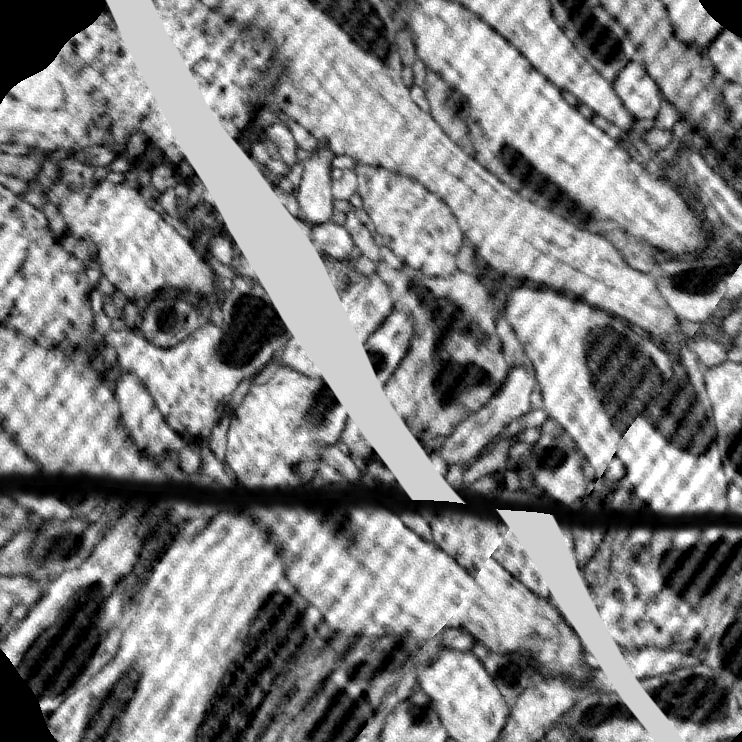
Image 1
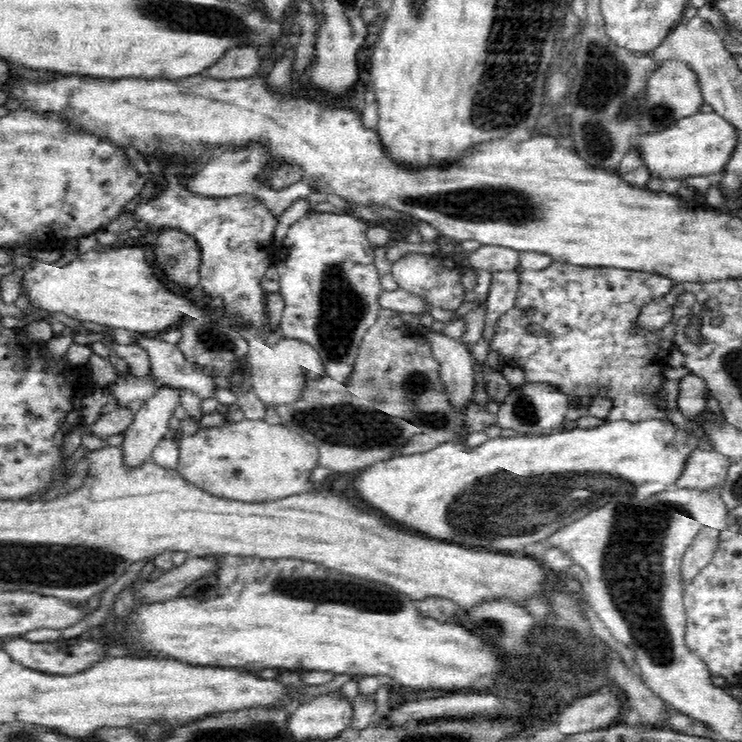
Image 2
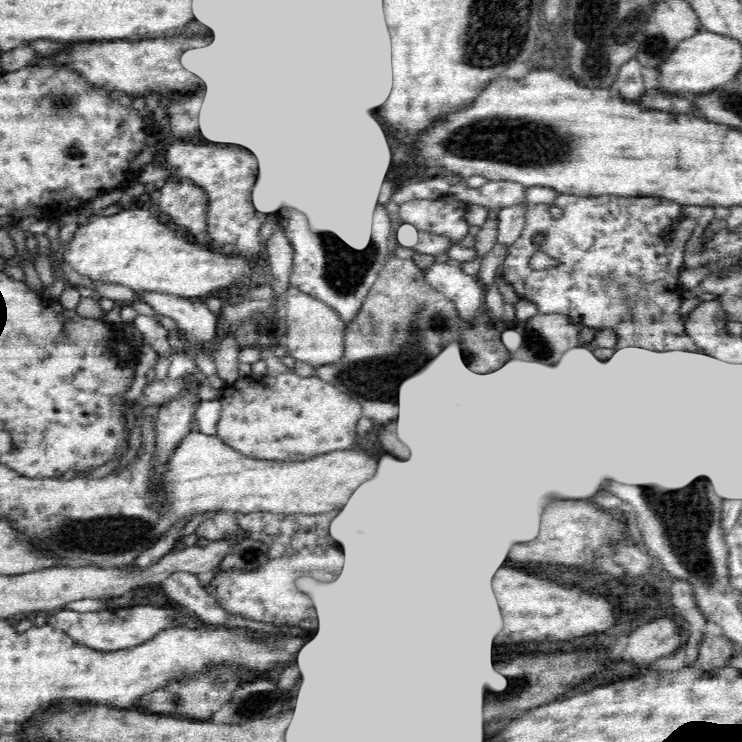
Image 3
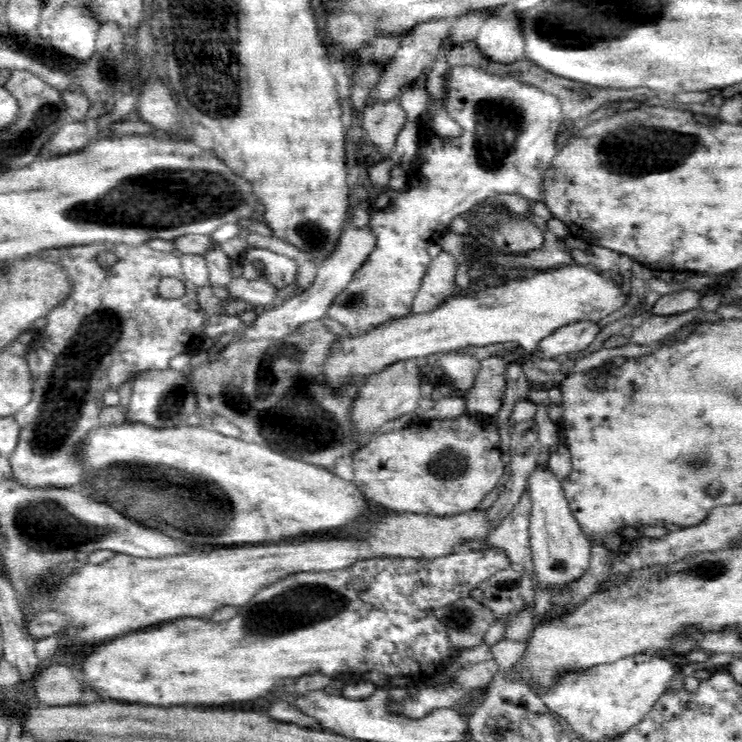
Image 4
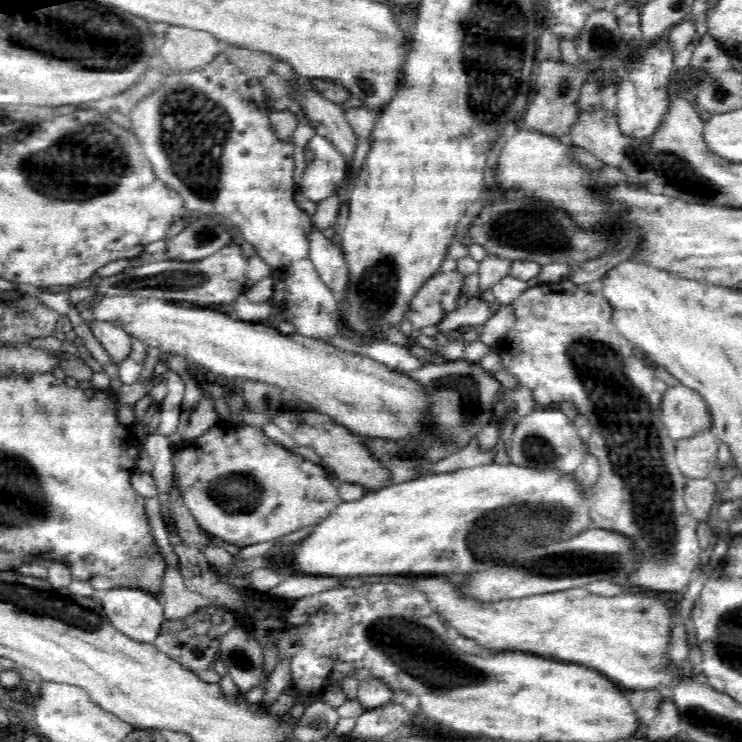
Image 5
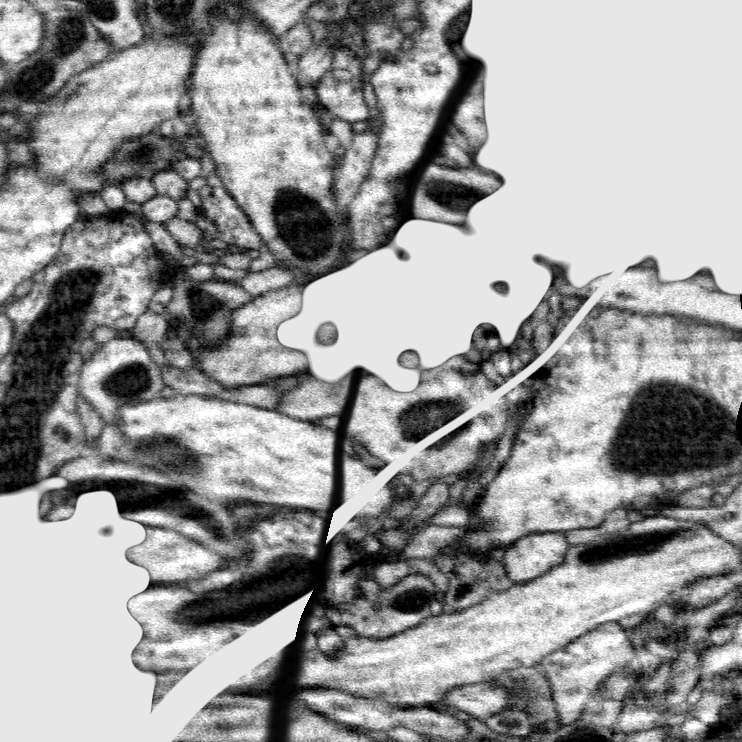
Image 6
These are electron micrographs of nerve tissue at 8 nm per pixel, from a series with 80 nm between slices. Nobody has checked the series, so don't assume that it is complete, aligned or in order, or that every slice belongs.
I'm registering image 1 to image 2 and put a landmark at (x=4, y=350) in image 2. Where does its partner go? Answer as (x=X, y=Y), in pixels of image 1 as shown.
(x=130, y=143)

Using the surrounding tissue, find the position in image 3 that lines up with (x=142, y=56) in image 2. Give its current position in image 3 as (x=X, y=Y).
(x=131, y=14)

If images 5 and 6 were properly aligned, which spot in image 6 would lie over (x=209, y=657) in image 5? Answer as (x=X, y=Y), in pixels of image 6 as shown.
(x=457, y=589)

